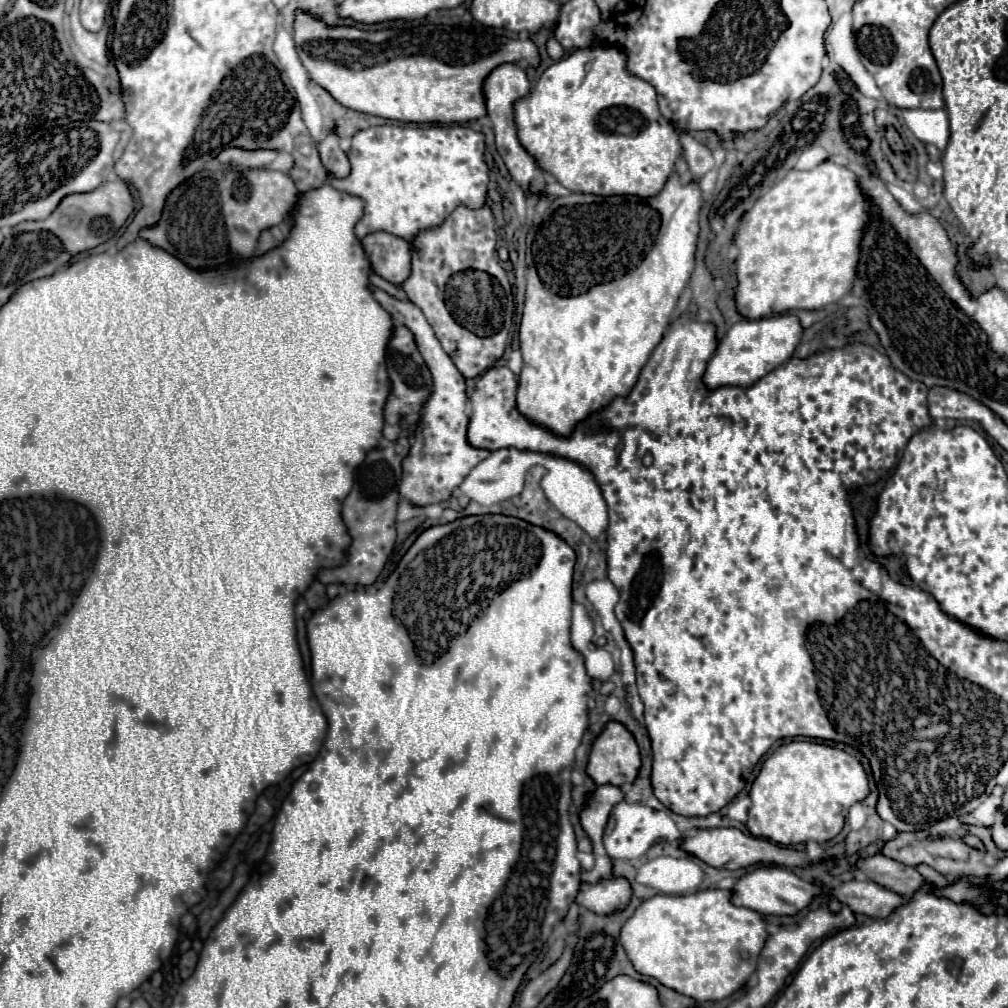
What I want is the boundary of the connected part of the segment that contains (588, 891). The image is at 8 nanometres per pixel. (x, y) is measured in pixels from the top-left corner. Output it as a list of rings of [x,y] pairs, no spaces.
[[[622,877],[604,879],[596,885],[582,883],[580,893],[576,897],[578,905],[598,913],[598,915],[610,915],[616,909],[624,909],[632,897],[630,883]]]

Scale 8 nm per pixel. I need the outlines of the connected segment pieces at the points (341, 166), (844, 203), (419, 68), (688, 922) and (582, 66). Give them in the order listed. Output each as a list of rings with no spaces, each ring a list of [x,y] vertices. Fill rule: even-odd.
[[[330,133],[326,137],[326,141],[320,143],[320,157],[322,163],[326,165],[326,169],[336,175],[336,177],[346,177],[350,173],[350,163],[346,153],[342,153],[342,149],[338,147],[338,137],[334,133]]]
[[[820,163],[810,171],[792,169],[780,183],[764,193],[754,207],[742,217],[734,245],[738,247],[736,257],[736,279],[734,303],[744,319],[760,319],[772,315],[784,315],[798,309],[822,309],[828,303],[836,303],[852,287],[856,265],[860,257],[862,227],[866,225],[874,207],[864,199],[858,189],[858,179],[852,171],[834,163]]]
[[[298,11],[296,13],[296,23],[294,23],[294,41],[302,41],[298,51],[300,51],[302,63],[304,63],[306,71],[310,73],[310,77],[318,85],[322,85],[336,101],[340,101],[342,105],[346,105],[350,109],[362,111],[362,113],[378,115],[378,117],[384,117],[384,119],[396,119],[396,121],[404,121],[404,123],[464,123],[464,121],[474,121],[474,119],[486,117],[484,81],[486,81],[488,73],[492,73],[492,69],[496,69],[502,63],[520,63],[520,61],[524,61],[530,67],[538,67],[540,65],[540,53],[538,53],[538,47],[534,45],[532,39],[526,39],[526,41],[508,39],[508,37],[494,35],[488,29],[480,29],[478,25],[454,25],[454,27],[450,27],[450,25],[430,23],[428,19],[410,21],[410,23],[400,25],[398,29],[390,29],[390,31],[362,31],[362,29],[356,29],[356,27],[336,27],[336,29],[330,29],[322,21],[318,21],[318,19]]]
[[[706,889],[692,895],[674,895],[674,897],[656,895],[644,901],[634,911],[634,915],[624,923],[624,929],[620,933],[620,943],[624,945],[628,959],[632,961],[634,969],[640,975],[658,979],[658,983],[662,983],[664,987],[678,991],[686,997],[692,997],[696,1001],[716,1001],[730,997],[756,971],[756,959],[766,943],[766,937],[768,933],[760,913],[732,905],[728,889]],[[738,949],[750,951],[752,957],[746,961],[740,959],[736,953]]]
[[[618,47],[578,49],[556,61],[542,73],[534,91],[516,101],[514,111],[520,143],[544,171],[576,193],[656,197],[684,155],[678,133],[658,111],[654,87],[626,69],[626,53]]]

